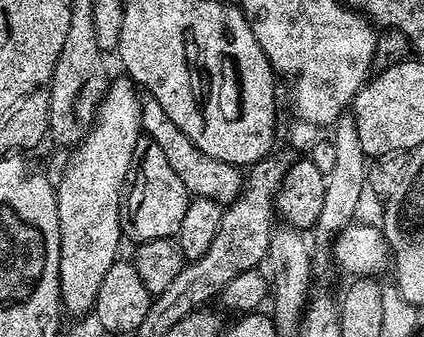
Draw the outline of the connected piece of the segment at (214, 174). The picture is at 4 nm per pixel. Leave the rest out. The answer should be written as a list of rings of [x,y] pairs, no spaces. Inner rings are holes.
[[[145,94],[140,99],[142,133],[151,137],[162,148],[171,170],[175,170],[175,174],[179,174],[183,186],[187,186],[190,197],[202,196],[208,200],[214,200],[216,204],[222,206],[232,204],[240,195],[243,187],[242,169],[235,164],[219,162],[215,158],[211,158],[211,154],[203,154],[203,150],[196,148],[191,142],[191,138],[187,138],[187,134],[183,130],[179,130],[179,126],[175,126],[175,122],[171,122],[171,118],[167,118],[163,106],[159,106],[159,102],[155,102],[153,96]]]

